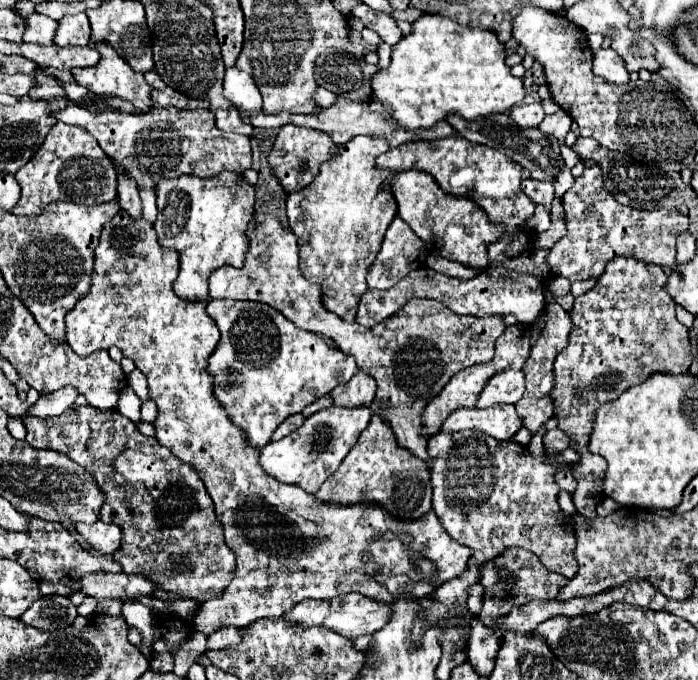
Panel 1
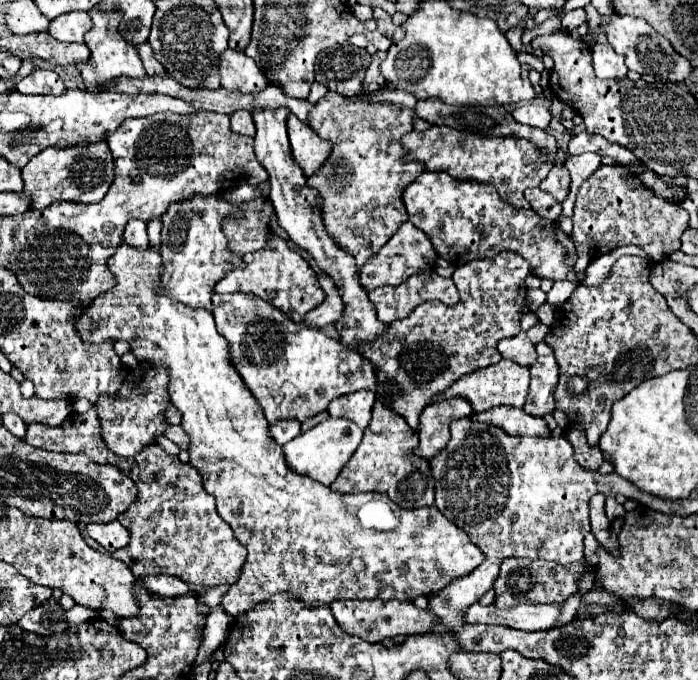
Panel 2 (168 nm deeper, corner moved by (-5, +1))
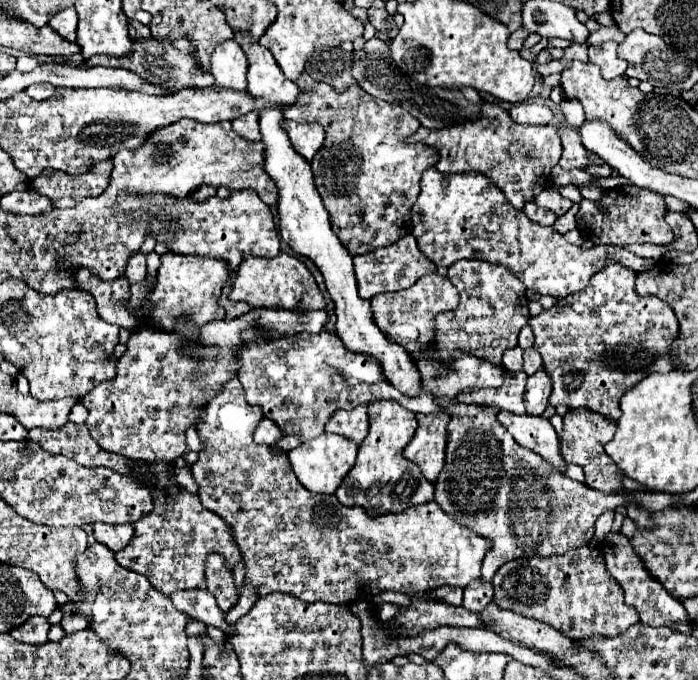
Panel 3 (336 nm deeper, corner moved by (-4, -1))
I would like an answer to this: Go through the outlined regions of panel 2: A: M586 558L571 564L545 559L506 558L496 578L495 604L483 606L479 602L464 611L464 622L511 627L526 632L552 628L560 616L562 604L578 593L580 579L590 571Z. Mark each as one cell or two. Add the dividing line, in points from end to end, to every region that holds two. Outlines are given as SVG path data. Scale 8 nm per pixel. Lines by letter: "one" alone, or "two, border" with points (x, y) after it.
A: two, border (494, 604), (498, 607), (509, 607), (524, 602), (534, 602), (557, 603), (561, 606)

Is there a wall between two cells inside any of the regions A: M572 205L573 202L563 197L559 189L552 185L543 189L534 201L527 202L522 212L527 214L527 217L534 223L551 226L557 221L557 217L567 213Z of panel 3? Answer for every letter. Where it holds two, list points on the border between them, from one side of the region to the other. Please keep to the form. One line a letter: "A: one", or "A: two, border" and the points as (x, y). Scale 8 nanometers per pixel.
A: two, border (533, 202), (548, 208), (557, 216)

